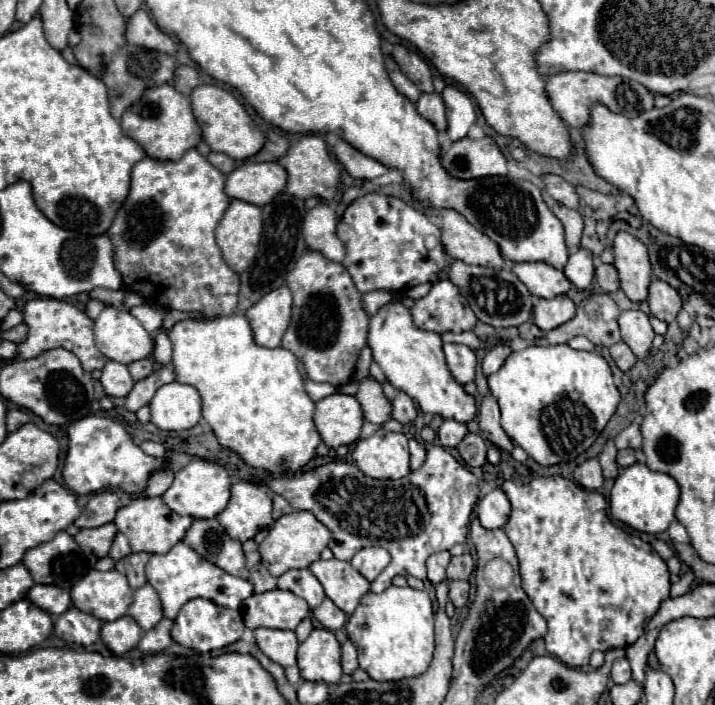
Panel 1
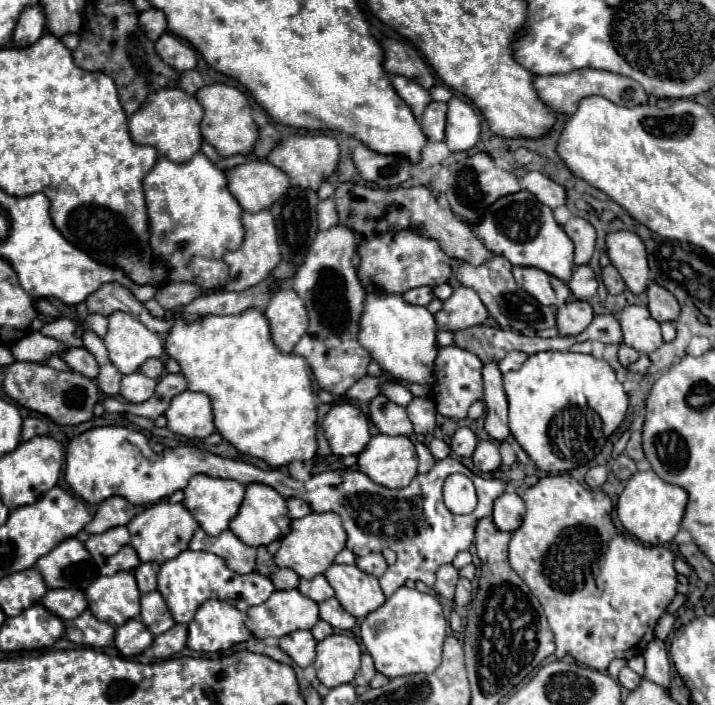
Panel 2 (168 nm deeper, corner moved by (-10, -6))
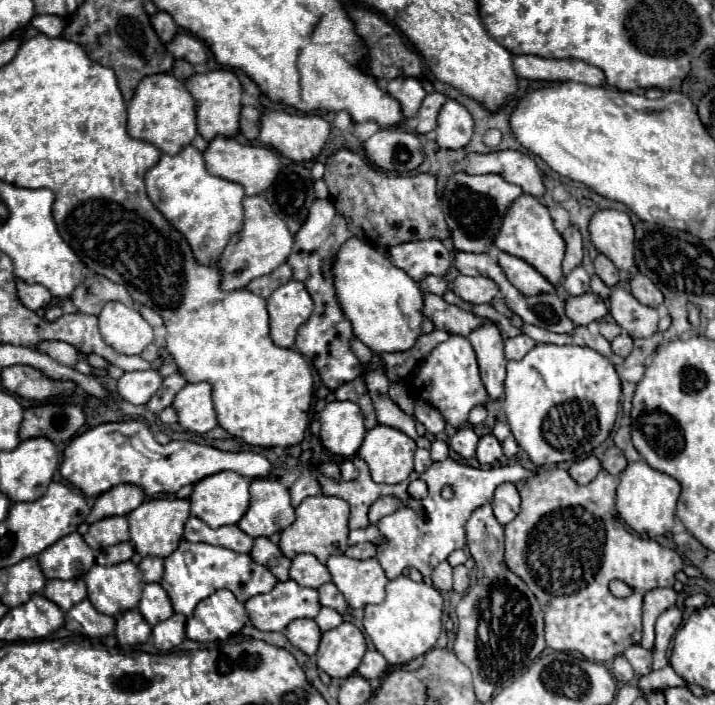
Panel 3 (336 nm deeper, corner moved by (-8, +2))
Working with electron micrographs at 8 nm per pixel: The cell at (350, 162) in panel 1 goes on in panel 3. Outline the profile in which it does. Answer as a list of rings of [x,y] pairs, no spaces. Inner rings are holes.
[[[403,128],[379,130],[365,142],[365,152],[375,166],[397,174],[413,172],[425,158],[419,136]]]

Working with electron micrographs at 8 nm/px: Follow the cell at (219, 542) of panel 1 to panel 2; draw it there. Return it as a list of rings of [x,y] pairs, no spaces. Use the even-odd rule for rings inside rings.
[[[199,528],[193,534],[189,548],[221,556],[225,564],[237,574],[251,574],[255,570],[257,550],[243,544],[231,530],[225,530],[219,536],[209,536]]]

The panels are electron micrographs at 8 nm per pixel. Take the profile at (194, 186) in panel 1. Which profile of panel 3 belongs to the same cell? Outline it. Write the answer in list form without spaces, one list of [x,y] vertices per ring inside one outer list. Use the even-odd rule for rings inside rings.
[[[187,144],[175,156],[163,154],[161,160],[145,174],[145,186],[155,208],[187,238],[195,258],[201,264],[217,264],[225,244],[243,224],[243,186],[237,182],[211,176],[201,152]]]

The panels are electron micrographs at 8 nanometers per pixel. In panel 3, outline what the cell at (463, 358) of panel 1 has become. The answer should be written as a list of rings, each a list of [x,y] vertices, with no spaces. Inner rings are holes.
[[[453,334],[449,340],[433,348],[433,352],[415,370],[411,384],[413,384],[413,390],[417,392],[417,398],[437,408],[447,420],[447,424],[455,428],[461,428],[463,424],[467,424],[471,408],[487,406],[489,402],[489,394],[479,376],[479,366],[477,366],[473,346],[469,344],[467,338],[457,336],[457,334]]]

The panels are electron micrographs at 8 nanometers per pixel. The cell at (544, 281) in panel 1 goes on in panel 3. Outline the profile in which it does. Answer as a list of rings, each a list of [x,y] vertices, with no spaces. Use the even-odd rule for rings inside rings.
[[[507,252],[497,254],[497,264],[505,272],[507,280],[525,296],[535,296],[543,292],[553,292],[553,284],[547,282],[531,264],[521,258],[515,258]]]

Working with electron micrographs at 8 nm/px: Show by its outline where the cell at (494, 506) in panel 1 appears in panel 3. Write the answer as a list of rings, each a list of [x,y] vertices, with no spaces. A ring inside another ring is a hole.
[[[501,484],[501,486],[497,486],[495,500],[491,502],[491,506],[495,510],[495,518],[501,524],[511,522],[517,516],[519,506],[521,506],[521,498],[519,498],[517,488],[513,484]]]

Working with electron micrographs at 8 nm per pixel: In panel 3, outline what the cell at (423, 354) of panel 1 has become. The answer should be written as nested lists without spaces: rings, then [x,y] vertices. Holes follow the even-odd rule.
[[[351,236],[335,254],[333,282],[335,282],[335,294],[337,294],[339,306],[343,310],[343,316],[353,326],[353,336],[359,338],[375,354],[409,350],[415,344],[415,340],[421,336],[423,316],[421,316],[421,288],[419,288],[419,284],[413,278],[409,278],[401,268],[393,266],[391,260],[387,260],[387,256],[379,254],[371,244]]]

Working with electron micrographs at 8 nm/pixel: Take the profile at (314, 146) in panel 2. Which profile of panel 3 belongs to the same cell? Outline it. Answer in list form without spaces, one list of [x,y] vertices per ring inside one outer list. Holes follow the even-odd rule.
[[[261,106],[261,130],[259,142],[279,150],[283,156],[295,162],[307,162],[319,156],[329,138],[329,122],[317,114],[289,114],[285,110],[267,110]]]

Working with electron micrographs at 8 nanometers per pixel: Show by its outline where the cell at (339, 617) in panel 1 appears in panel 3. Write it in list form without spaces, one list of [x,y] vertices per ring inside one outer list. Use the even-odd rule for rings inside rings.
[[[327,582],[323,584],[319,590],[319,596],[321,596],[321,606],[329,606],[329,608],[335,608],[337,612],[345,612],[347,608],[347,602],[345,602],[345,596],[339,592],[339,588],[333,584],[333,582]]]

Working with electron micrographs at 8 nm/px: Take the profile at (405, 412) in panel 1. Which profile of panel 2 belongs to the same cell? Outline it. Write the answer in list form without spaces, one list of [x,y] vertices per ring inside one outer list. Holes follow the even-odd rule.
[[[413,398],[407,406],[409,420],[413,422],[413,428],[417,434],[429,434],[435,428],[435,402],[431,398]]]

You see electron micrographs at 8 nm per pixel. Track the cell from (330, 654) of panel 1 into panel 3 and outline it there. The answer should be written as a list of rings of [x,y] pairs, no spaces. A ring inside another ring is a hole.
[[[343,622],[341,626],[323,632],[317,650],[317,666],[331,678],[349,678],[357,672],[365,650],[367,642],[363,632],[351,622]]]

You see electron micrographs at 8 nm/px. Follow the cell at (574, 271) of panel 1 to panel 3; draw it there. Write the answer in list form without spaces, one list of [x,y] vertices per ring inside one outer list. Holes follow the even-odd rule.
[[[577,266],[577,268],[563,280],[563,286],[565,286],[565,290],[567,290],[571,296],[581,296],[581,294],[589,292],[589,280],[591,280],[591,276],[589,276],[581,266]]]

